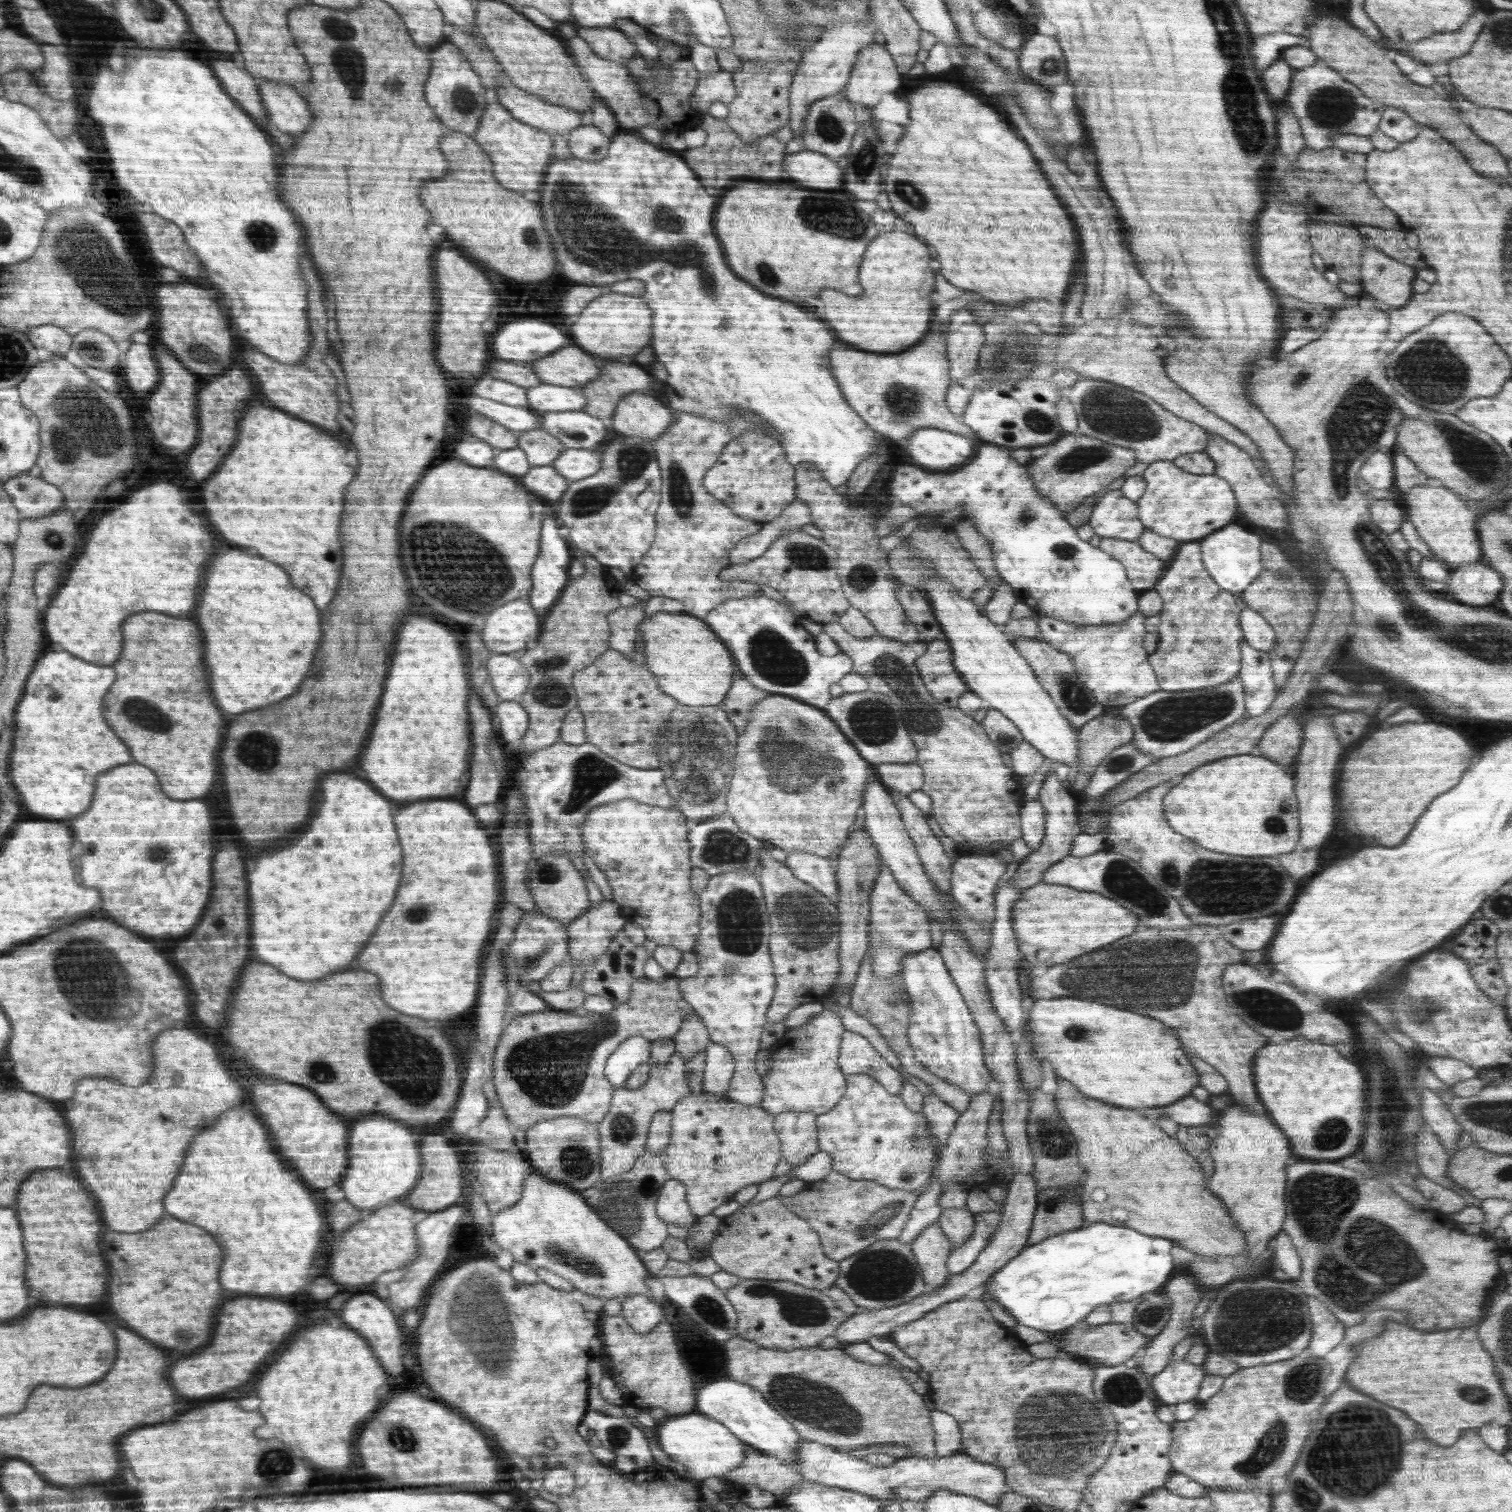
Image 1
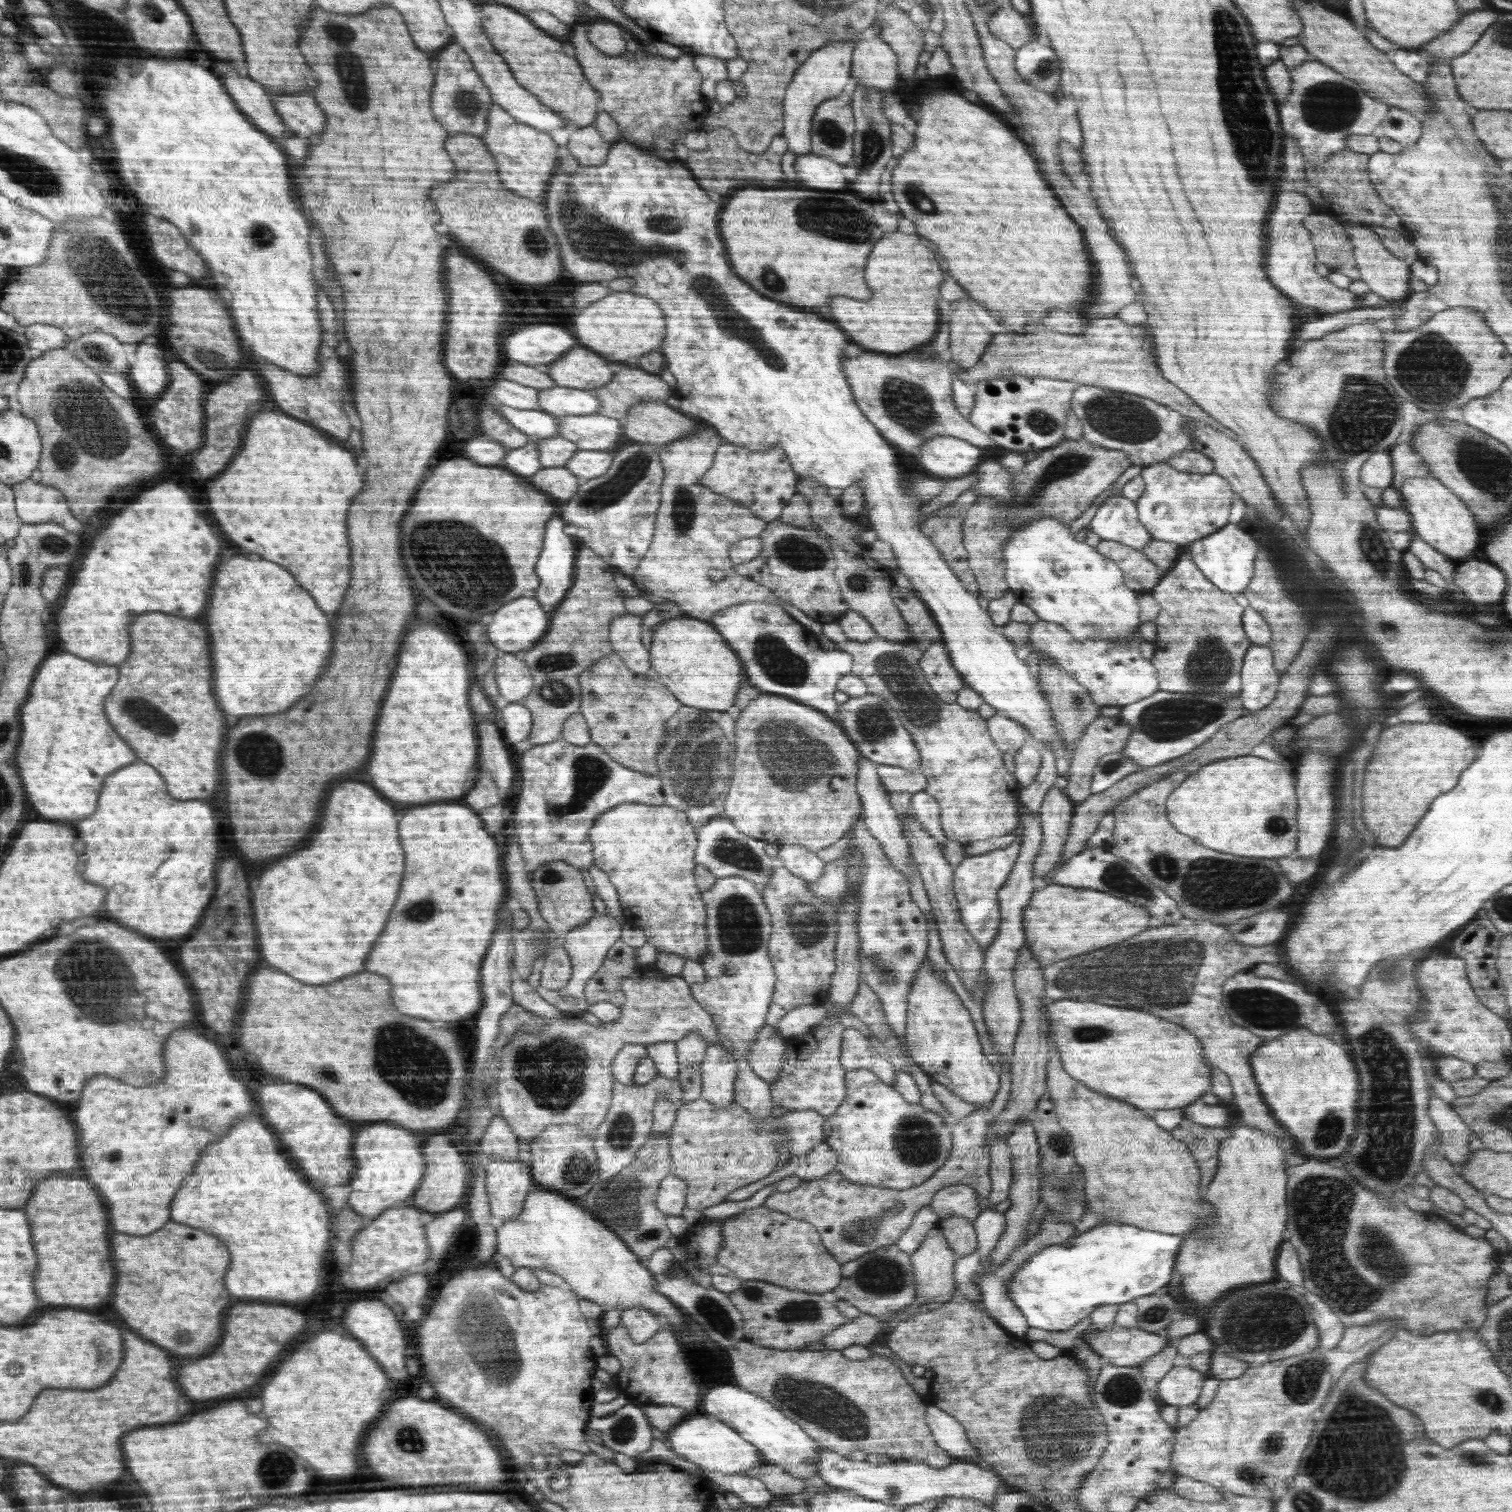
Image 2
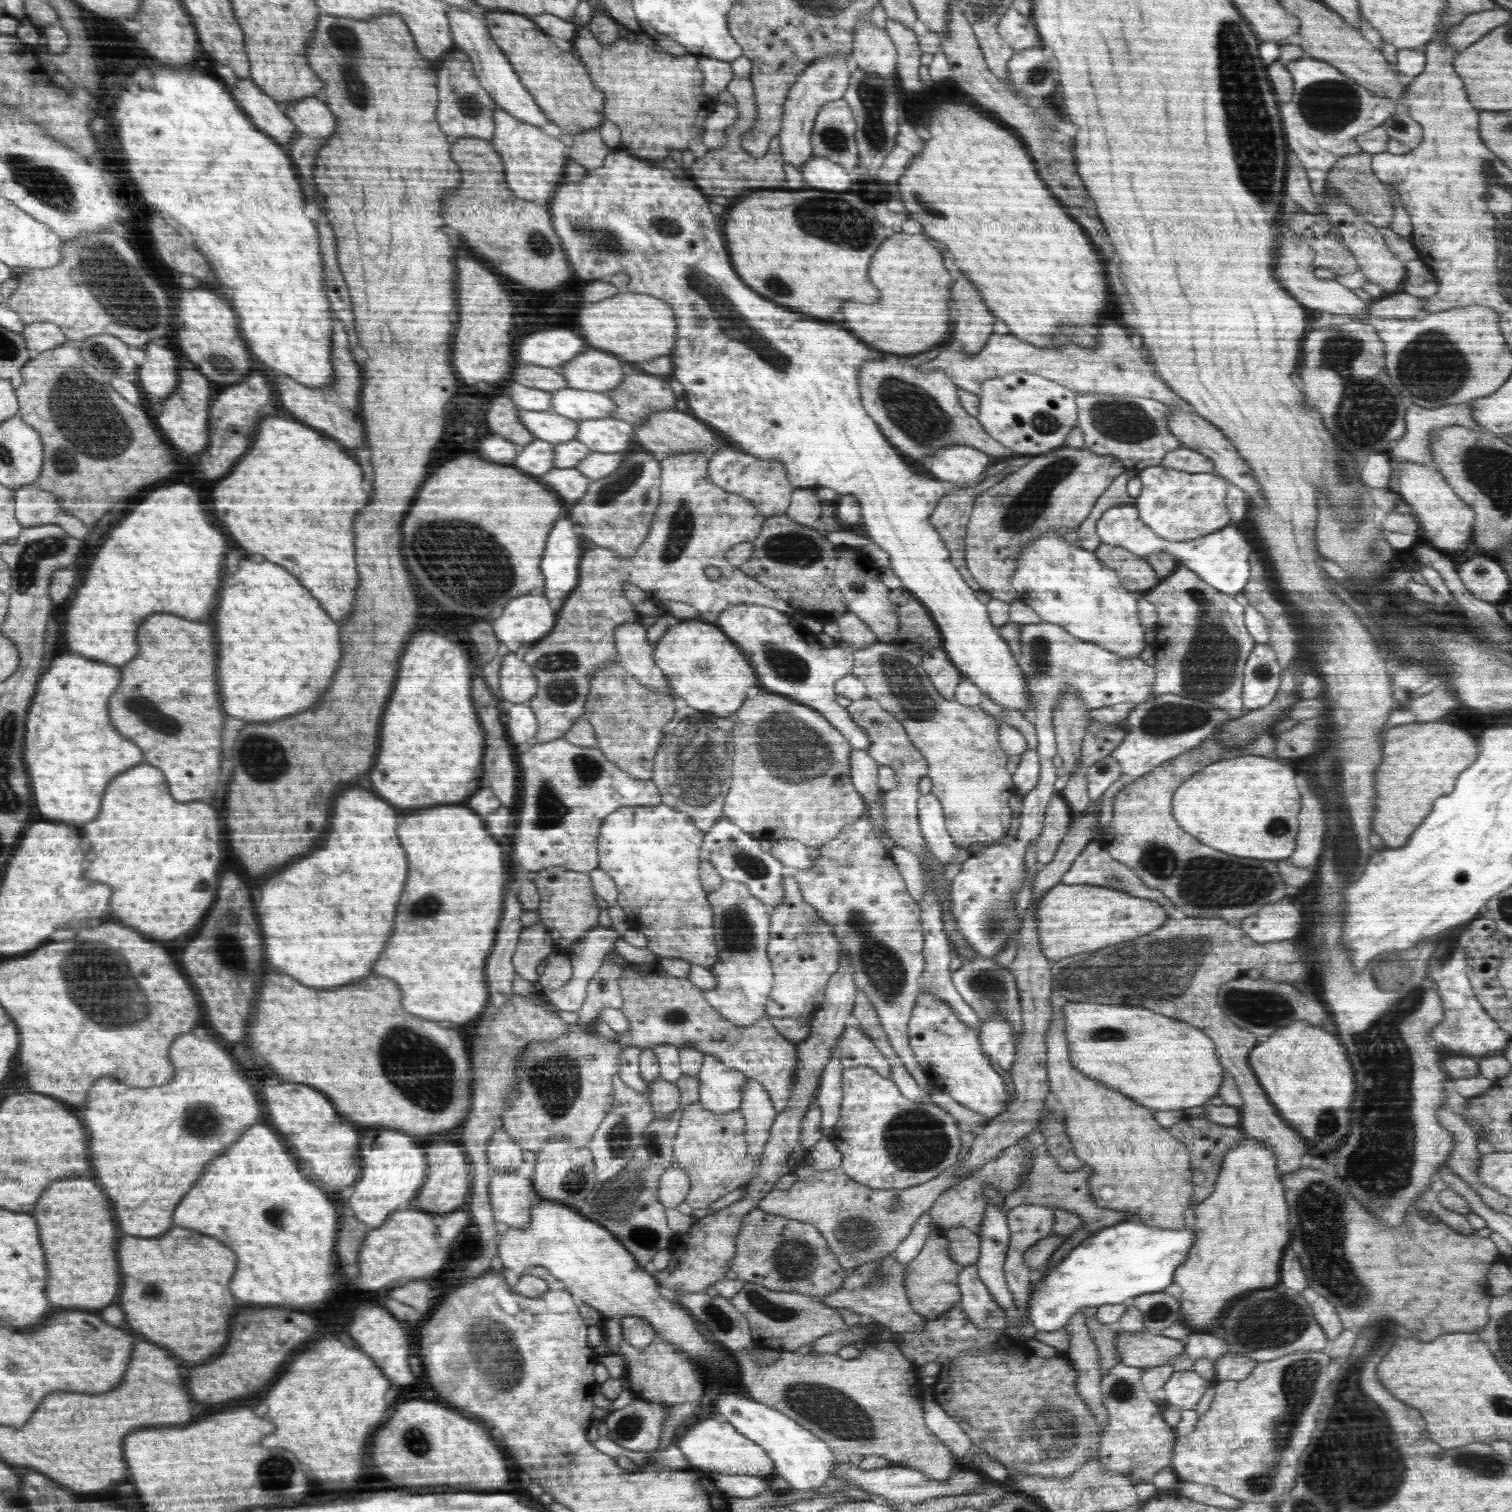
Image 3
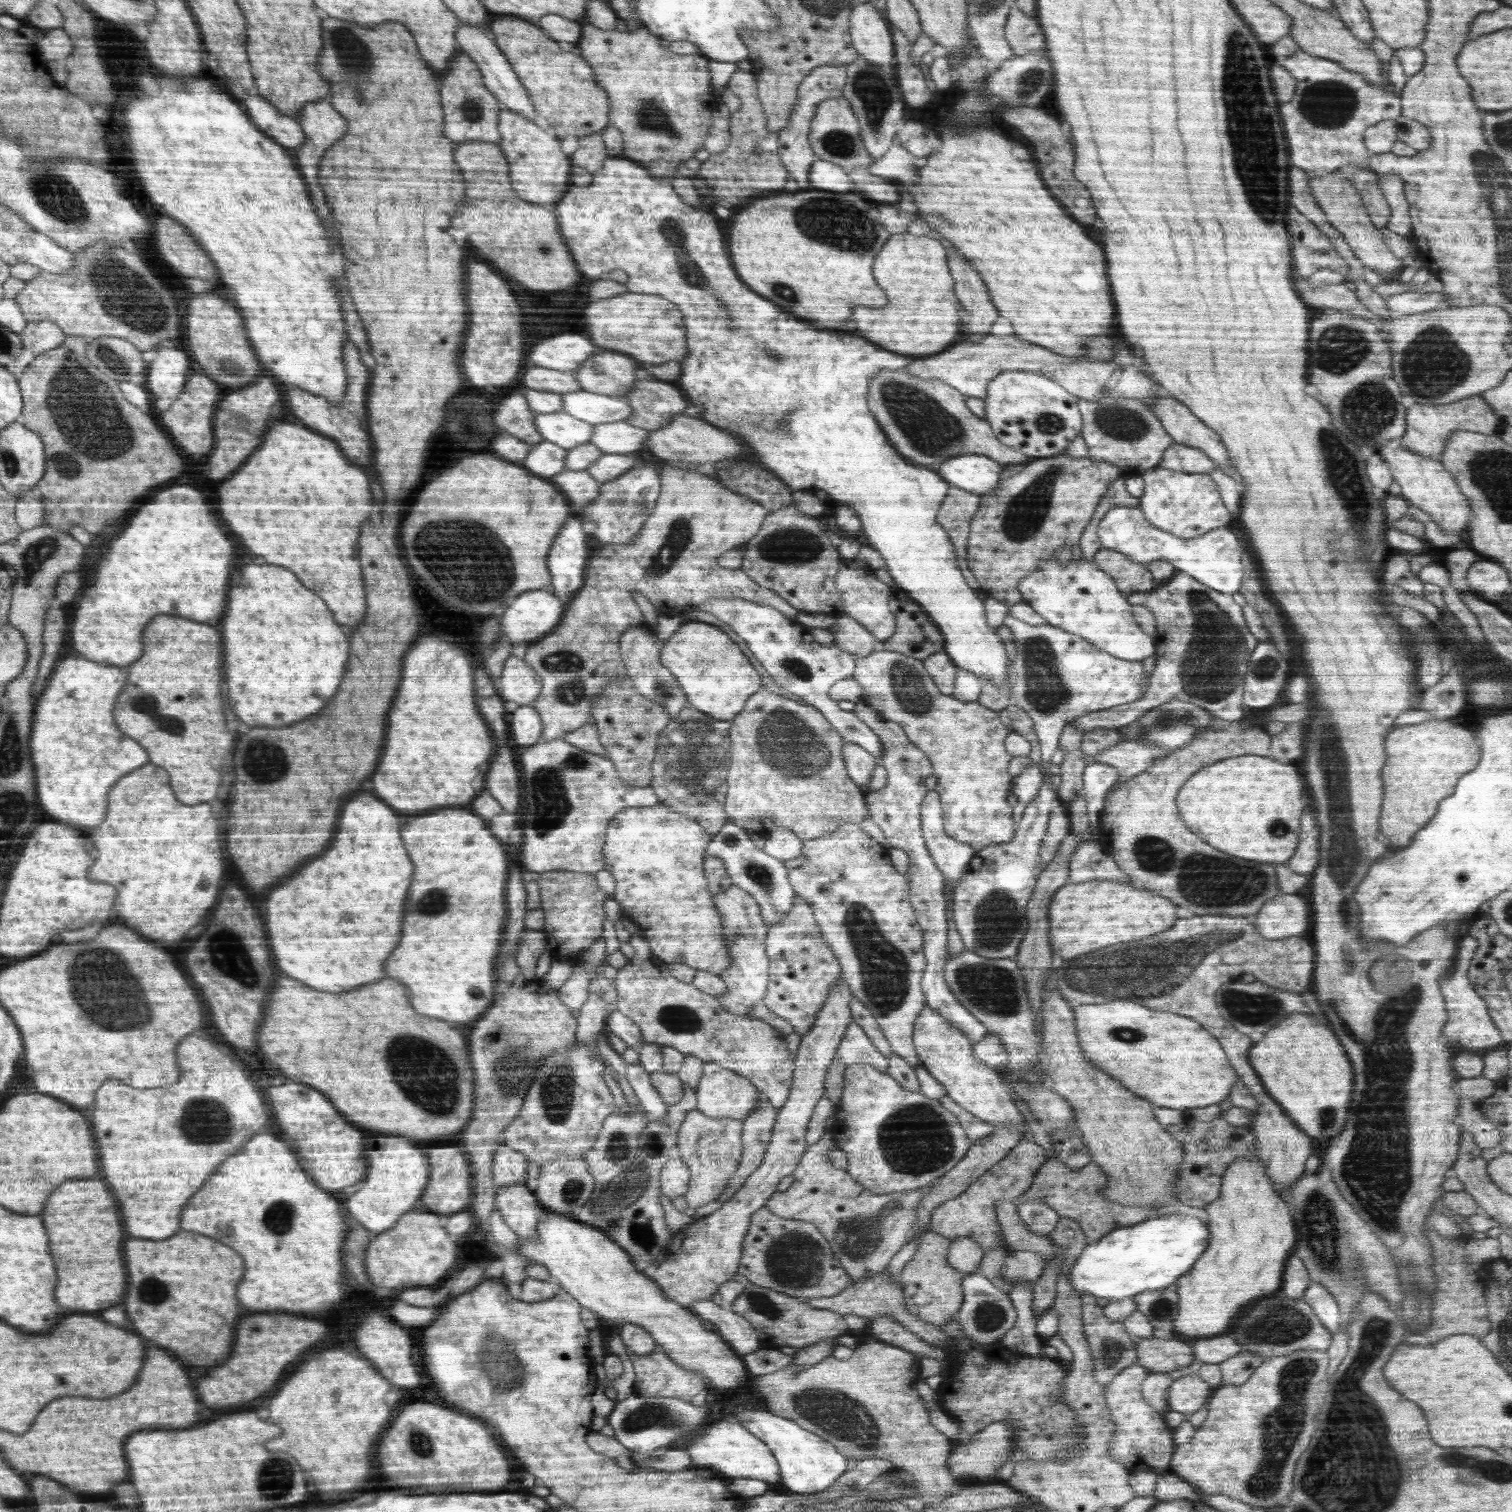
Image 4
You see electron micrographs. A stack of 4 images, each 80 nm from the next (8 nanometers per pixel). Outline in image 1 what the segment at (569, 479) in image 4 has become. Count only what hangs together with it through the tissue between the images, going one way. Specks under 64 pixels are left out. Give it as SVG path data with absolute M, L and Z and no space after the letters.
M552 465L530 467L524 478L526 489L534 491L544 500L559 500L570 480L564 478Z

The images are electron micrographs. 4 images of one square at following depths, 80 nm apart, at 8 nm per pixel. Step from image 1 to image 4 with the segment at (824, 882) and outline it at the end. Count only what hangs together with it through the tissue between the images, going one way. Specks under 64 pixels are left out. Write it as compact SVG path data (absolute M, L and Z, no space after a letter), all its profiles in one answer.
M780 826L767 830L761 848L766 854L782 862L797 859L802 855L802 841L791 831Z

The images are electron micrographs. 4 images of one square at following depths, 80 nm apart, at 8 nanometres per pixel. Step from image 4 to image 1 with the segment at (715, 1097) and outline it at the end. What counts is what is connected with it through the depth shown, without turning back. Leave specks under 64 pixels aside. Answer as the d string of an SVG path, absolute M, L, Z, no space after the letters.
M710 1041L706 1048L703 1072L703 1092L715 1097L728 1098L730 1082L736 1072L731 1052L724 1046Z

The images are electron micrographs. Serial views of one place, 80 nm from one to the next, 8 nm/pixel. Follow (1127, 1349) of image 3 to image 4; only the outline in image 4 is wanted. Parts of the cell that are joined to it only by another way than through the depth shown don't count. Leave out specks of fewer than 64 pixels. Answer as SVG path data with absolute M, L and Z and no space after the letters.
M1176 1338L1137 1339L1135 1351L1137 1364L1156 1372L1170 1372L1188 1366L1196 1359L1192 1342Z

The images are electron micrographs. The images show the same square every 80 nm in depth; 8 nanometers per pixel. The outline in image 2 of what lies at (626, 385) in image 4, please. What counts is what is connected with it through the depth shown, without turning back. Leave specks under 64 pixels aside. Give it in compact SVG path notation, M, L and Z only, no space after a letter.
M578 346L545 365L548 376L556 381L556 386L590 391L612 382L616 371L612 370L611 364L612 361L601 354Z

